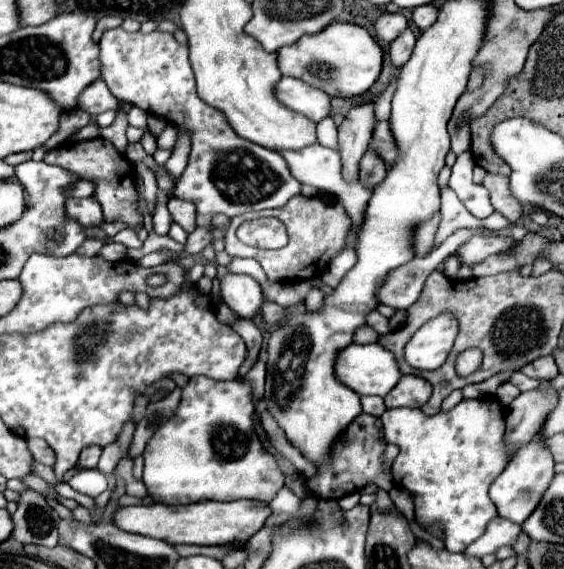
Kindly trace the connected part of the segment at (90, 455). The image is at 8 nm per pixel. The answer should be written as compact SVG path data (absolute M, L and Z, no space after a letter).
M87 446L81 454L79 454L79 466L81 468L97 468L97 462L99 462L99 456L101 456L101 448L99 446Z

